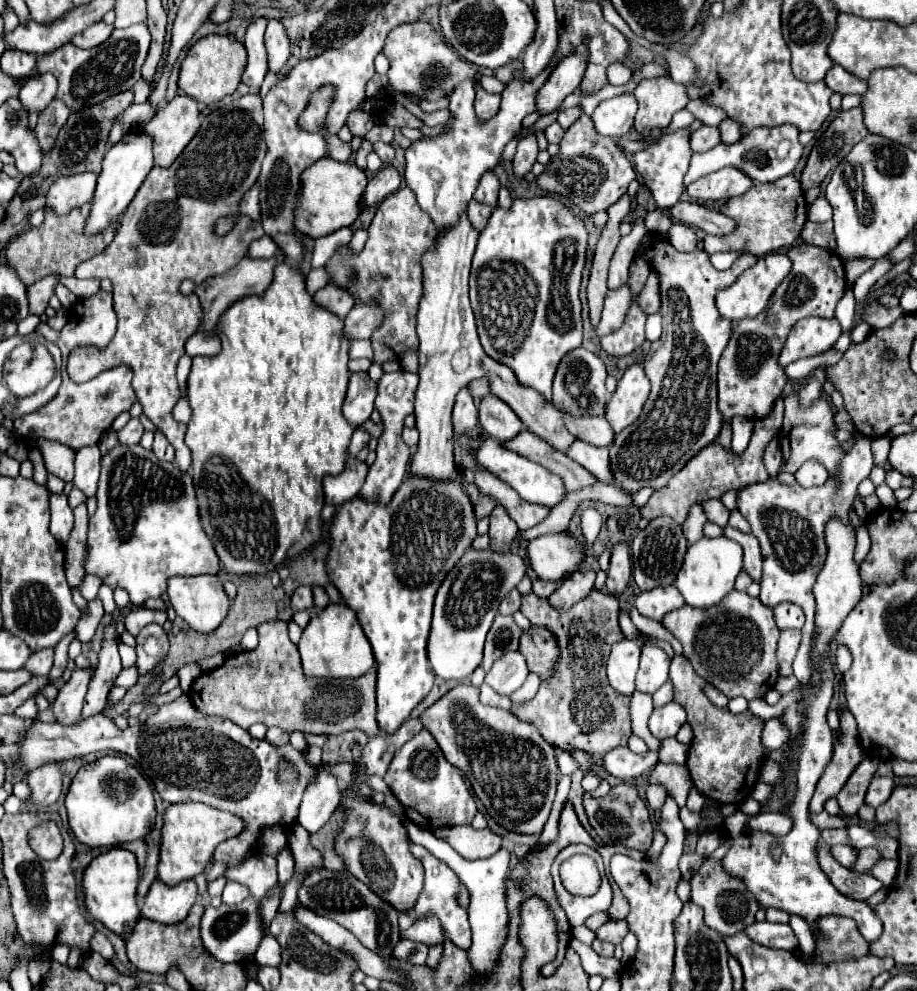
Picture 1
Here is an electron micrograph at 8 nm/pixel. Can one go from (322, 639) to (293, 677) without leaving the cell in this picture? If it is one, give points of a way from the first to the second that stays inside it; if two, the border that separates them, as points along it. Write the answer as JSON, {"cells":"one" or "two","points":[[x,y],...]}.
{"cells":"two","points":[[297,644],[299,654],[301,655],[302,669],[307,678],[357,679],[375,666]]}

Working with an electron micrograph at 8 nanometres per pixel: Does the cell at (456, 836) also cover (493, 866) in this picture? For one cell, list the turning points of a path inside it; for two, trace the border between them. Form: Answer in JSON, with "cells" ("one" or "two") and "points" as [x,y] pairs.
{"cells":"two","points":[[433,831],[436,837],[439,837],[441,840],[447,841],[458,853],[460,853],[462,857],[465,857],[469,860],[493,857],[502,847]]}

